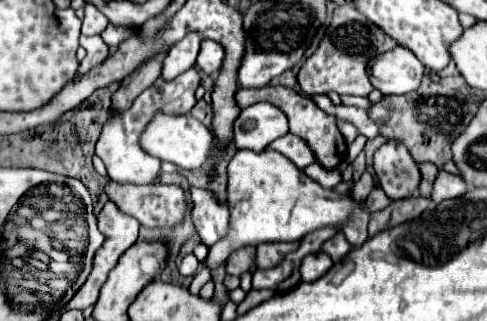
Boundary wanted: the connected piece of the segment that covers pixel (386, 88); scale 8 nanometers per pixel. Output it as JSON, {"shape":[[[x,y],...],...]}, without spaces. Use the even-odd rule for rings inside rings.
{"shape":[[[403,46],[385,52],[371,60],[371,84],[383,94],[407,94],[421,86],[425,66],[419,58]]]}

